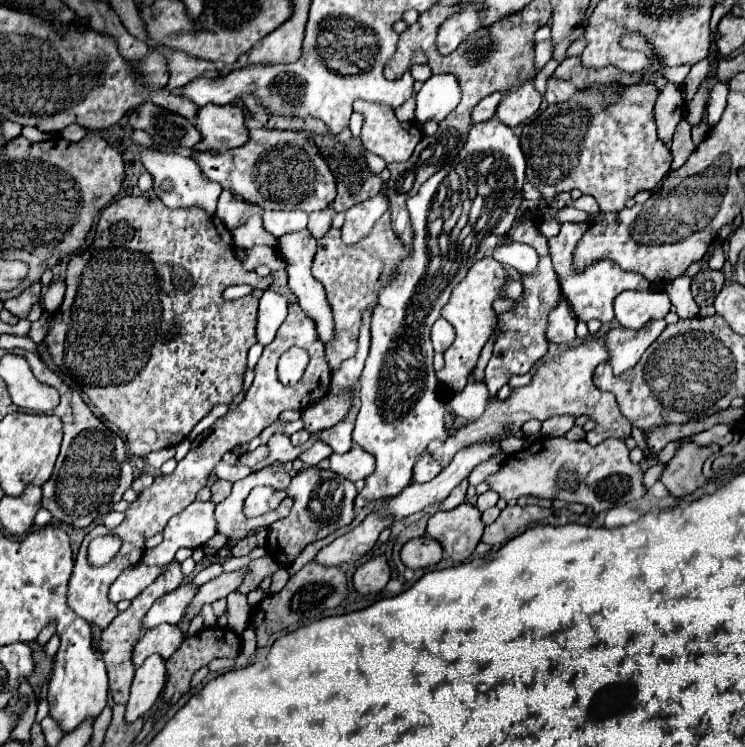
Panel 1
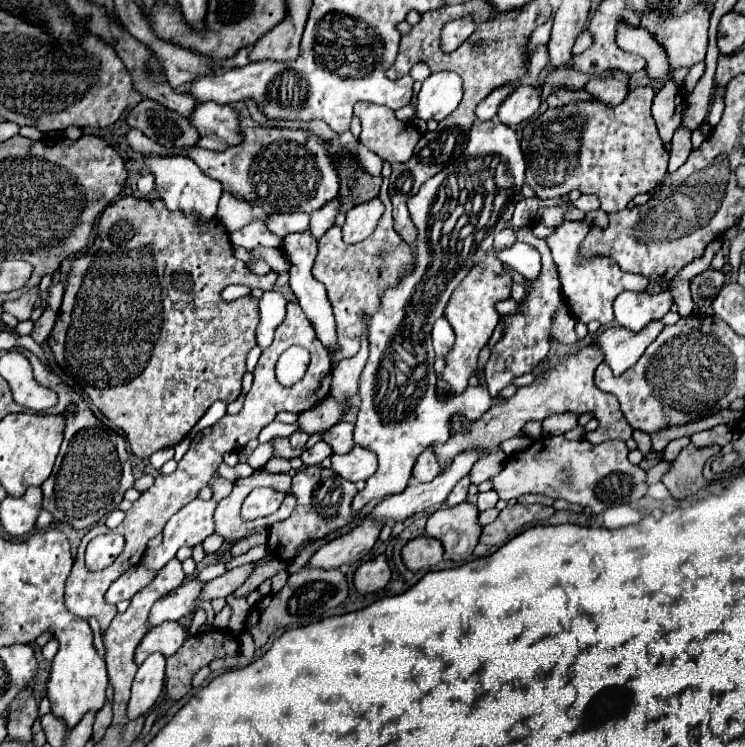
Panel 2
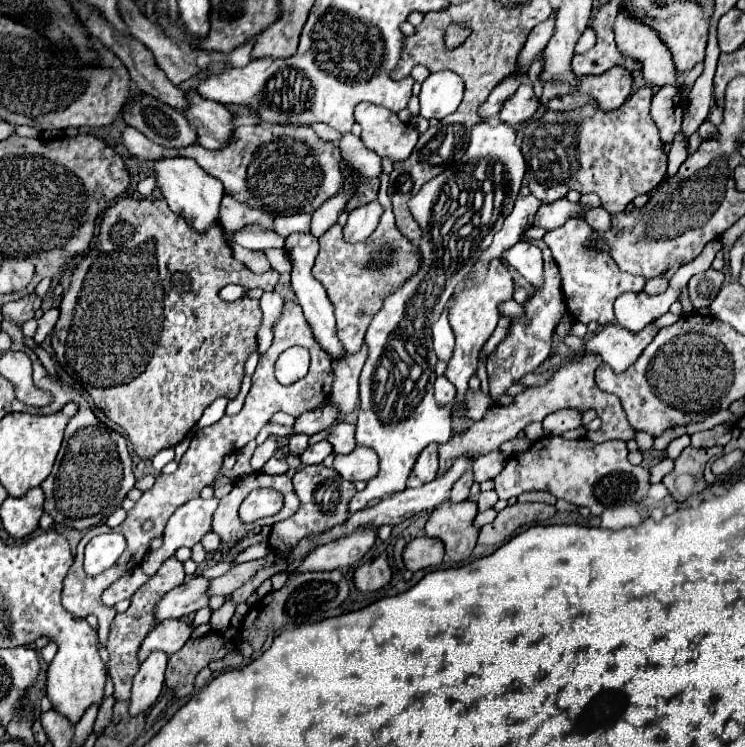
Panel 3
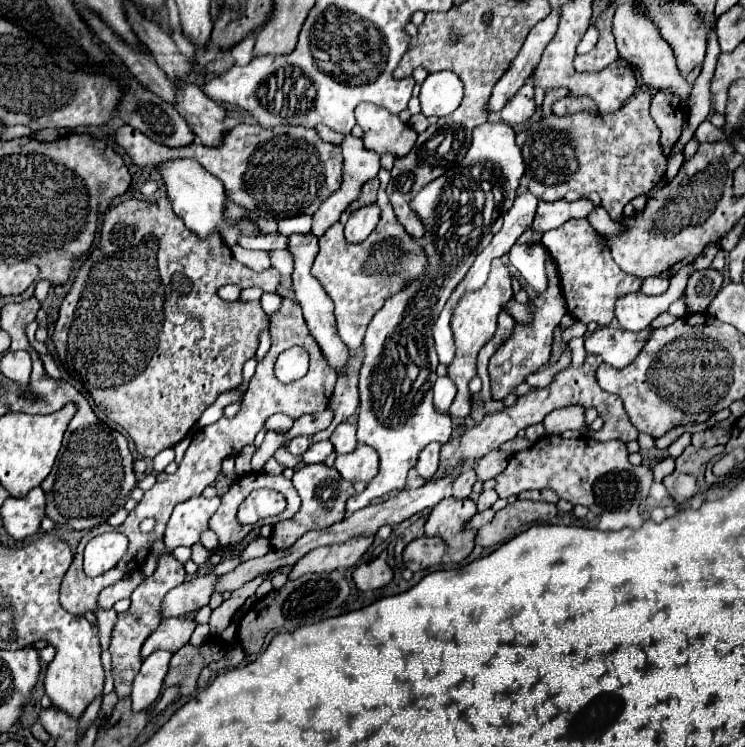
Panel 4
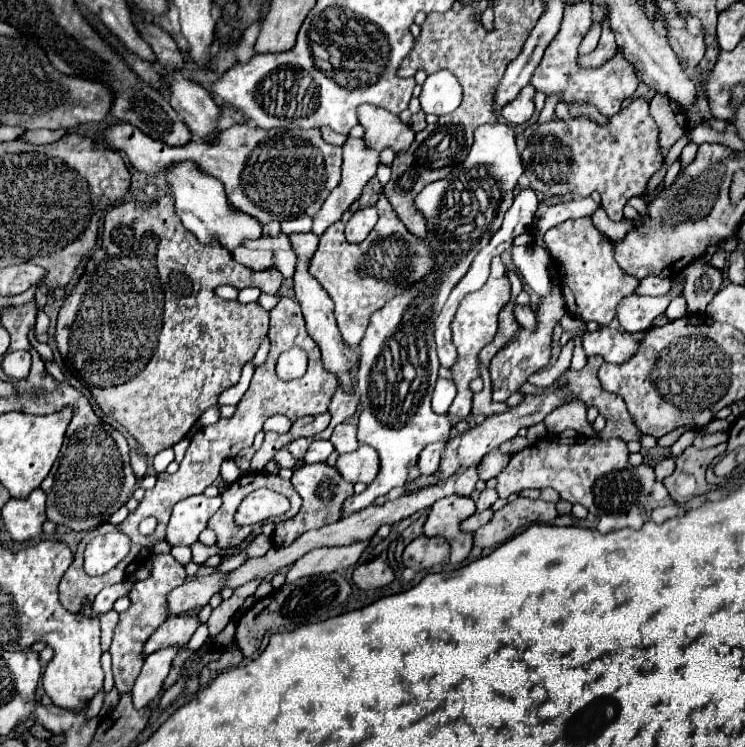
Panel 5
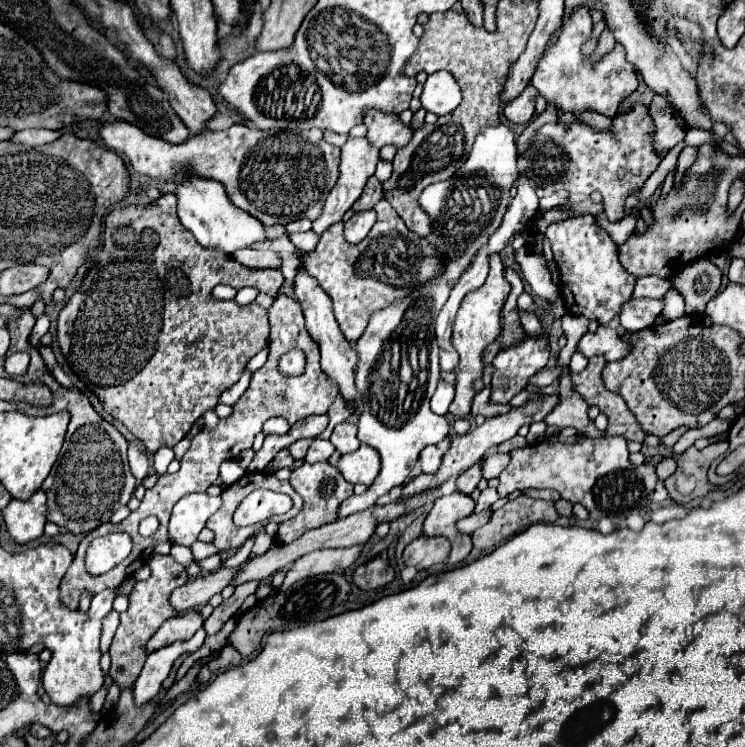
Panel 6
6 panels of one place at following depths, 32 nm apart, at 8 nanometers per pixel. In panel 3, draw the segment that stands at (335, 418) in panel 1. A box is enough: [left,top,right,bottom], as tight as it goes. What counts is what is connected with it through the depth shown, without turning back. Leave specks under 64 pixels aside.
[292,402,338,436]

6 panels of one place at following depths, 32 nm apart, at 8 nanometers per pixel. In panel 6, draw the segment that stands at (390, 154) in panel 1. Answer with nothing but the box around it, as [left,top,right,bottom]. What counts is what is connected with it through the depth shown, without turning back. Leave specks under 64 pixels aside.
[364,110,412,148]

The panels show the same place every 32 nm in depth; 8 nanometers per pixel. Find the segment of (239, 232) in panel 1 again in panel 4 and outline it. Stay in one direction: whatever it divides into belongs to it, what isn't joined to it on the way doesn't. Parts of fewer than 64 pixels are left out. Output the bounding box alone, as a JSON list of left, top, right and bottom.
[240,234,288,251]

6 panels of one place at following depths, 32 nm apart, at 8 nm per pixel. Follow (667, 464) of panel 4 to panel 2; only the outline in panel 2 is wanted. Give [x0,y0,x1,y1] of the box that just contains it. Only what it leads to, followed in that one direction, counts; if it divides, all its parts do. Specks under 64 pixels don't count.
[648,460,672,484]

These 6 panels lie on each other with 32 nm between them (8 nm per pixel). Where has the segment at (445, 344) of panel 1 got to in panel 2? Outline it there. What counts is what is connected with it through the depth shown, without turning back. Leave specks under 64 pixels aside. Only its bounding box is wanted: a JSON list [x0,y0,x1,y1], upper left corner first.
[432,316,454,358]

